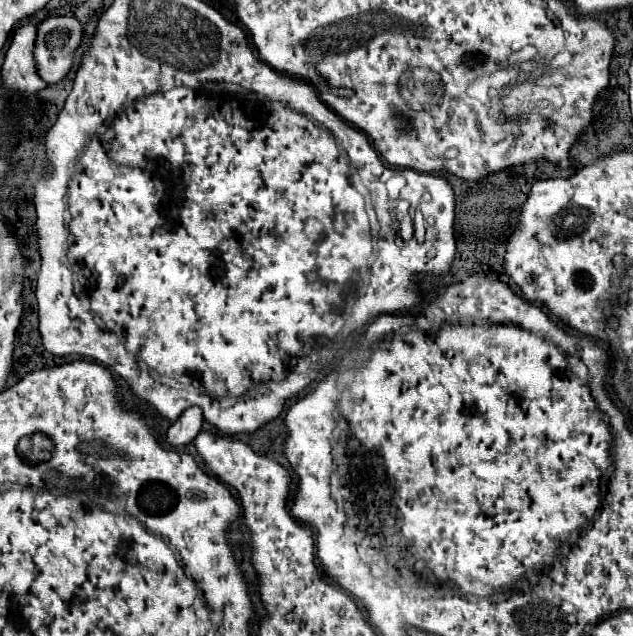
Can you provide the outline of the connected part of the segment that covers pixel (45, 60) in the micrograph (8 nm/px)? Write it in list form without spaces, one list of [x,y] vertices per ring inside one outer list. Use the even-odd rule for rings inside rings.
[[[49,17],[37,27],[35,67],[47,83],[59,83],[73,65],[75,51],[81,45],[81,25],[75,17]]]

